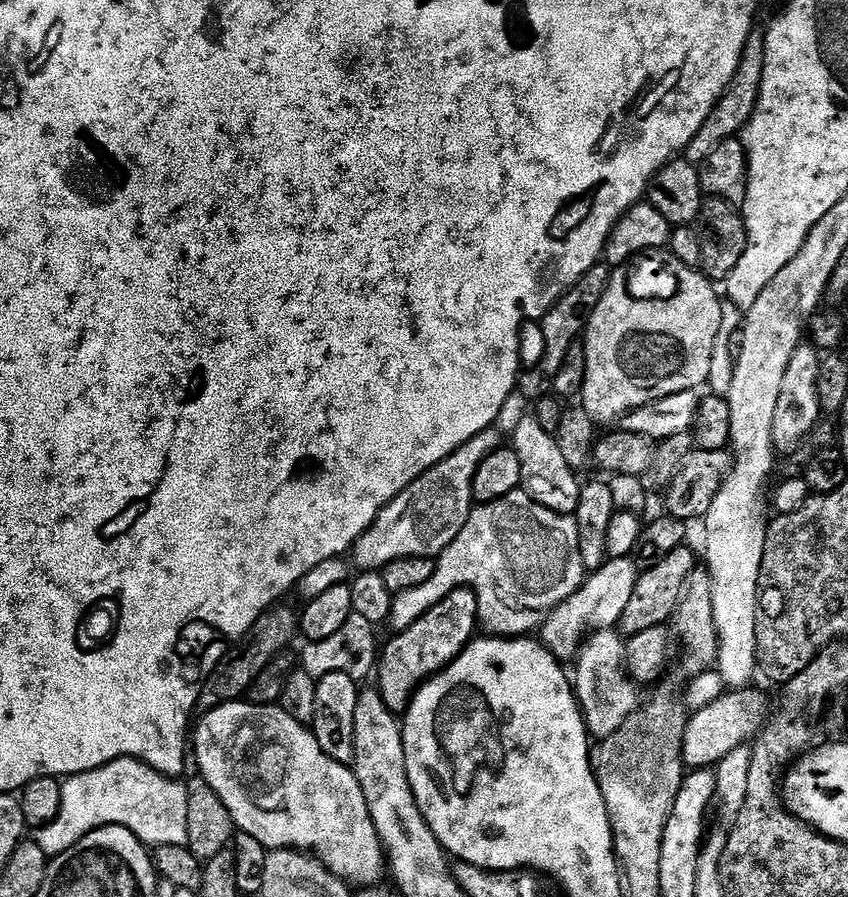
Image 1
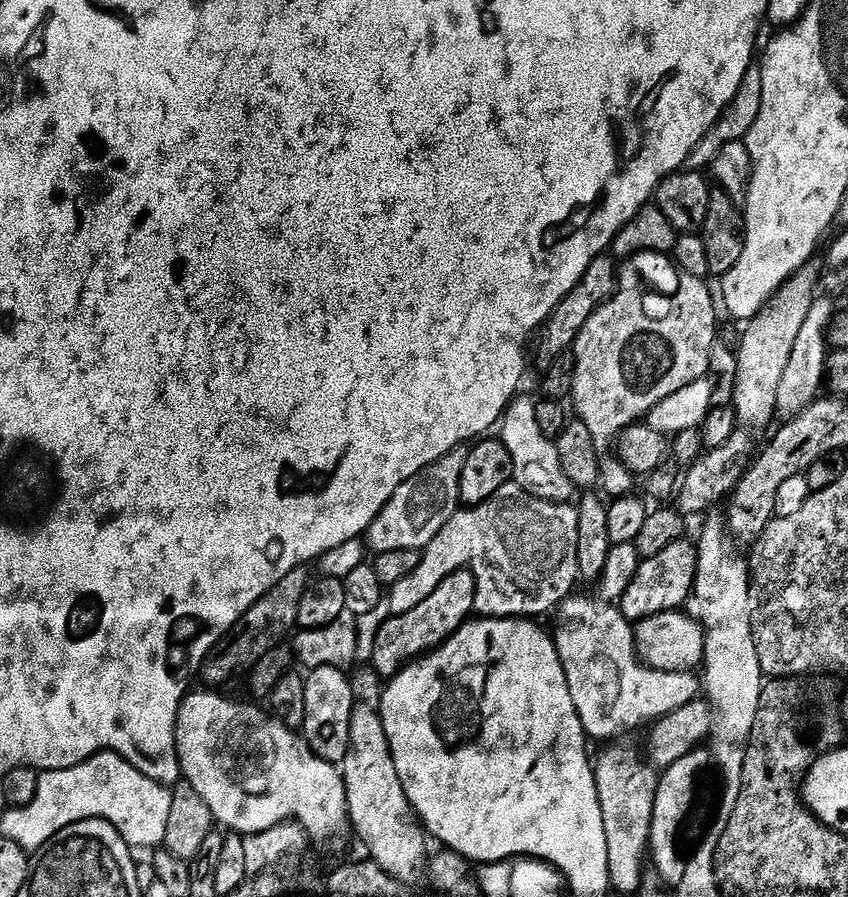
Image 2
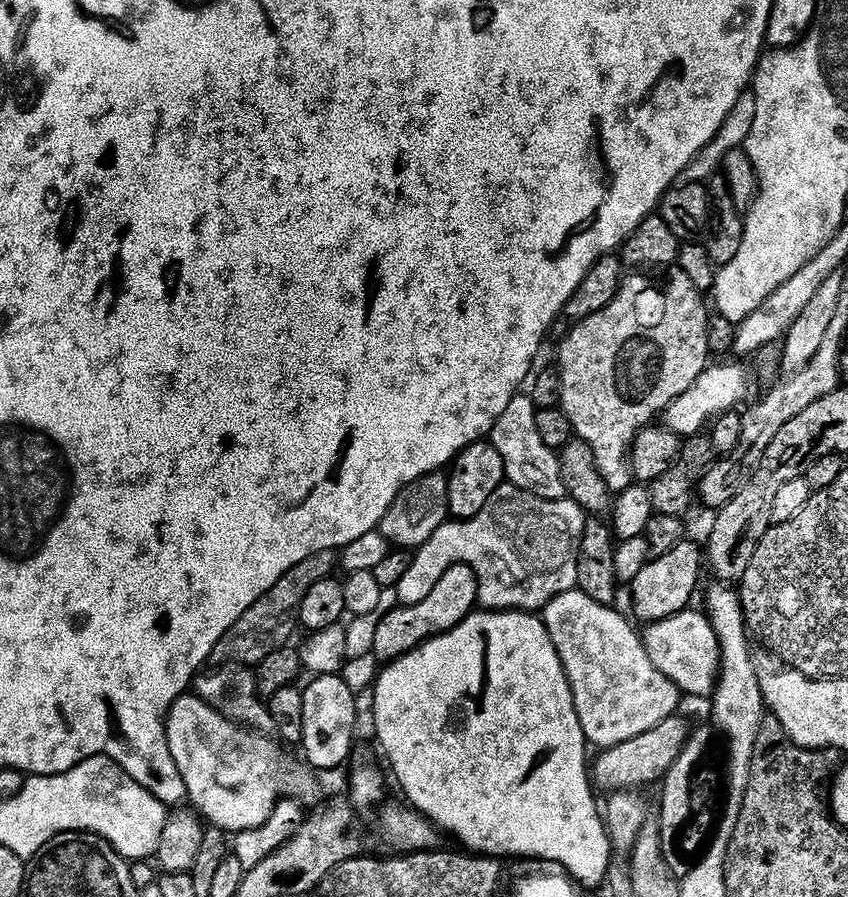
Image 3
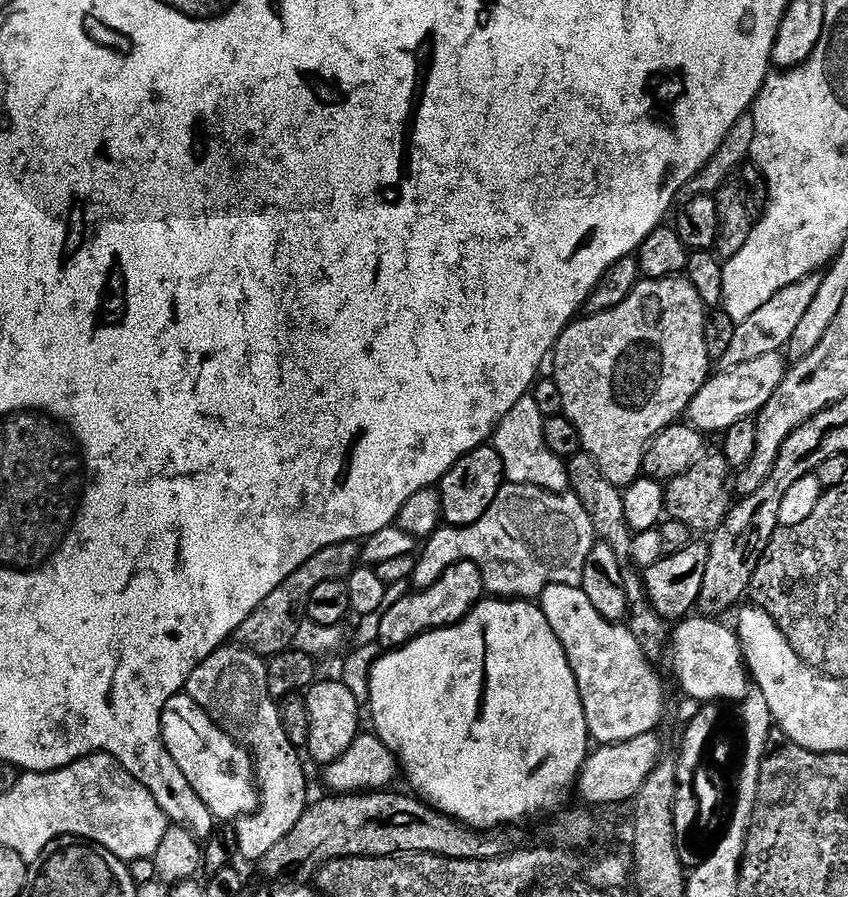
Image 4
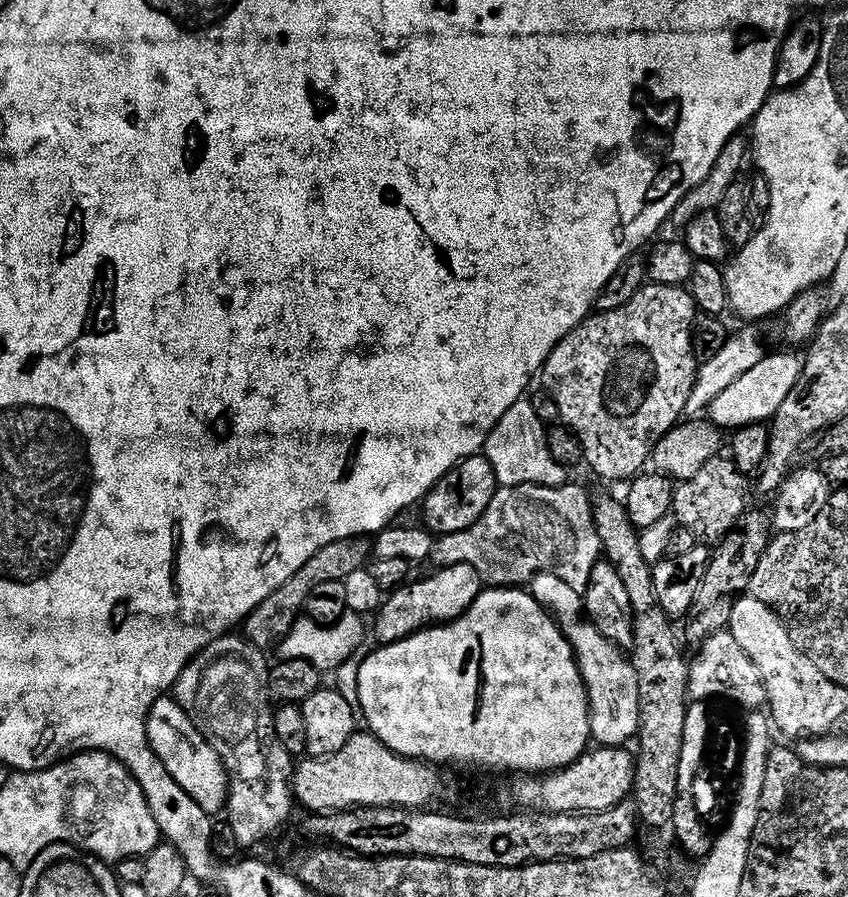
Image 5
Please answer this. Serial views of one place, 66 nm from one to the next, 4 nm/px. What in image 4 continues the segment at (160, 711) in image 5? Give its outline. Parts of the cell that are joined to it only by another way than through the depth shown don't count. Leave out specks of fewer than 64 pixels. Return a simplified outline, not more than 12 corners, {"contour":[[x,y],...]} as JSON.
{"contour":[[186,694],[162,738],[220,822],[260,805],[253,753]]}

